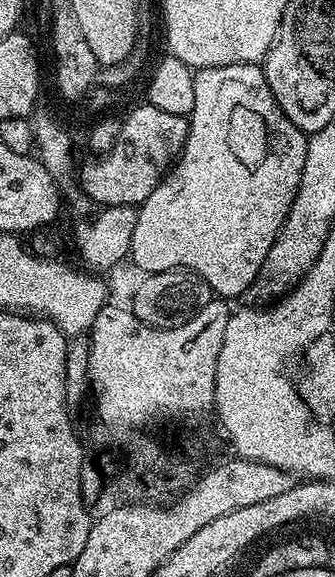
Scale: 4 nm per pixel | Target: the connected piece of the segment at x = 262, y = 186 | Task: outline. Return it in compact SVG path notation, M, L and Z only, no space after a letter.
M243 63L241 65L217 65L216 67L208 67L207 69L197 70L194 74L194 86L196 87L196 103L192 107L192 111L188 114L190 126L188 127L188 139L184 143L181 153L178 154L178 160L170 166L169 173L163 177L162 182L156 187L156 191L152 191L152 195L148 195L148 199L144 199L144 203L137 206L138 218L136 219L136 231L132 231L132 247L130 248L129 260L134 261L134 265L138 269L143 269L143 274L152 274L158 272L168 272L171 269L190 270L207 283L211 292L222 299L231 299L230 297L238 297L247 288L253 286L256 275L260 271L260 267L264 267L264 259L268 259L268 251L272 251L272 243L276 243L276 235L280 231L280 227L284 223L284 219L288 215L288 211L292 207L292 199L296 199L298 188L300 187L300 175L304 175L304 159L306 158L306 142L307 134L300 131L300 127L296 127L296 123L292 123L292 119L288 119L288 115L284 115L284 111L280 111L280 107L276 103L276 99L272 95L272 91L268 87L268 79L266 78L266 70L258 63Z

